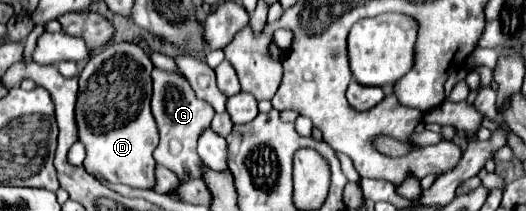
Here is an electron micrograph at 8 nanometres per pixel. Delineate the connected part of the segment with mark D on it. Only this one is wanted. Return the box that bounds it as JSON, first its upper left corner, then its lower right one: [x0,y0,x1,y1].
[76,42,158,188]

